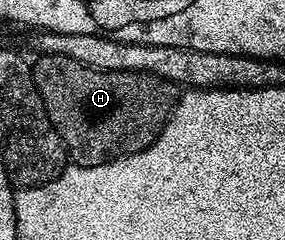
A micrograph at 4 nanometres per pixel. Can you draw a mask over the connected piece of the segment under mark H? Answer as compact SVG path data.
M44 53L33 65L33 80L39 97L43 100L51 126L63 140L68 158L76 165L104 165L116 157L127 157L149 148L167 124L175 107L176 90L170 81L155 77L151 73L134 73L120 69L94 69L77 59L65 55Z

